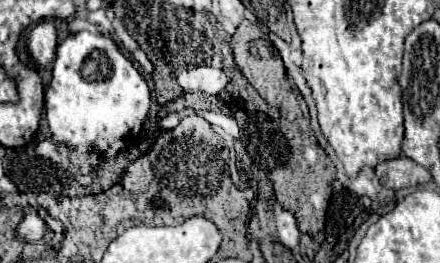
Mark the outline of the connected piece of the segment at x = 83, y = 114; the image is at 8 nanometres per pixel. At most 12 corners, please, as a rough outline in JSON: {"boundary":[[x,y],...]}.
{"boundary":[[71,33],[47,123],[81,173],[115,157],[151,91],[111,37]]}

